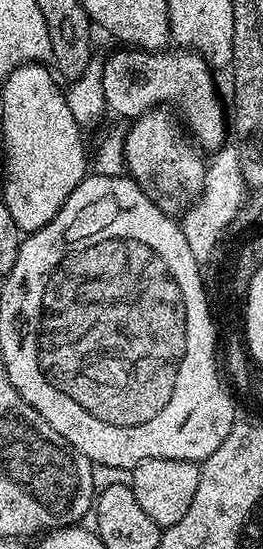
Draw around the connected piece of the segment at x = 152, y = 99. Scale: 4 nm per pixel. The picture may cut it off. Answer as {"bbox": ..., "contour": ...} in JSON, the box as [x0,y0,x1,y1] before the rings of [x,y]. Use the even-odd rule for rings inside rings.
{"bbox":[103,52,229,151],"contour":[[[127,52],[131,54],[106,55],[103,68],[105,100],[107,109],[113,115],[120,114],[126,120],[134,120],[148,110],[166,107],[166,102],[179,106],[183,113],[182,121],[187,121],[186,129],[195,133],[194,141],[204,151],[218,151],[223,137],[229,134],[229,122],[223,119],[223,106],[215,95],[211,83],[213,70],[202,55],[196,52]]]}

